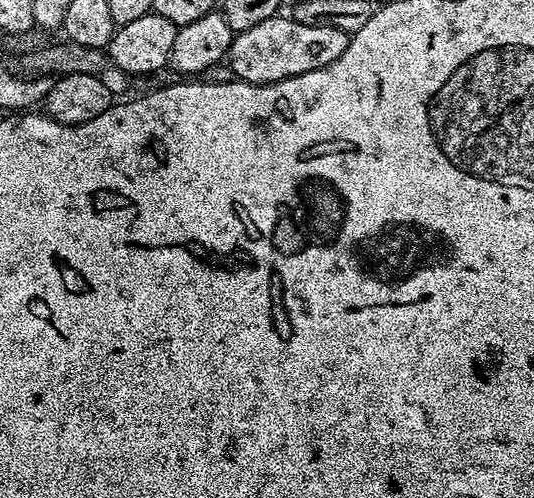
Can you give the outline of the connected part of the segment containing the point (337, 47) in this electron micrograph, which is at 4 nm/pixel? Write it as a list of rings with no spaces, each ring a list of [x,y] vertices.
[[[275,16],[256,24],[256,28],[239,30],[235,33],[228,63],[235,79],[239,82],[251,82],[254,86],[267,86],[316,68],[332,64],[348,48],[351,35],[340,28],[320,28],[294,21],[293,17]]]

